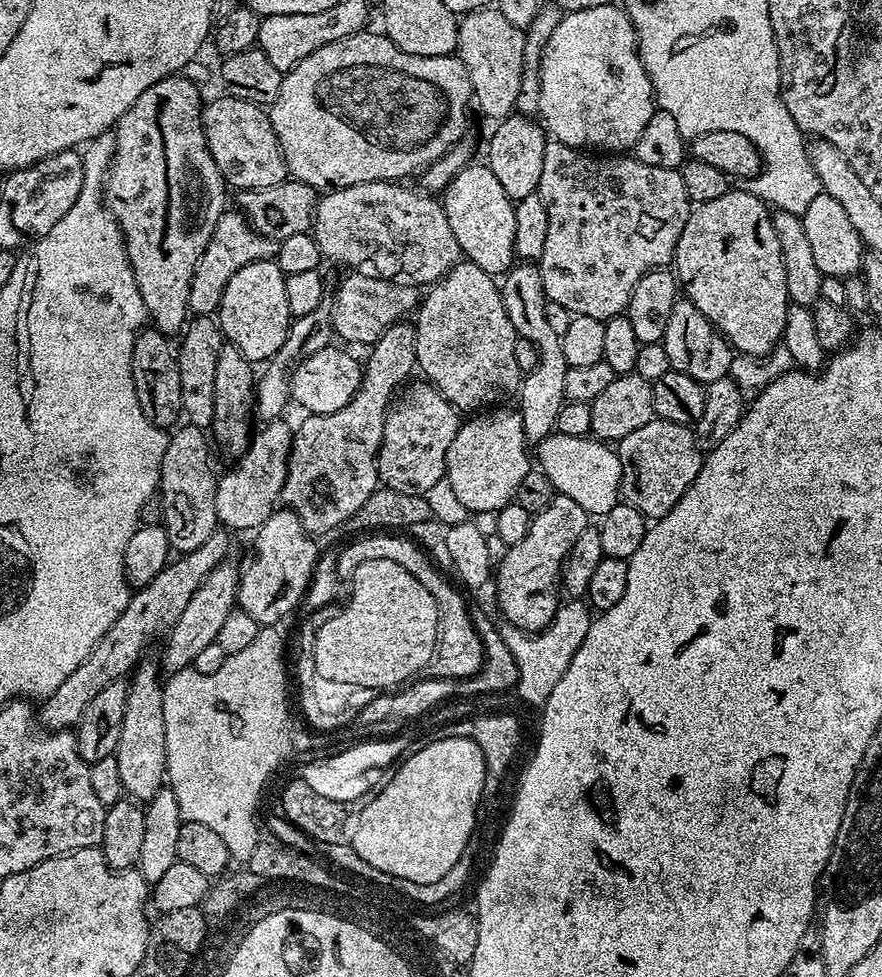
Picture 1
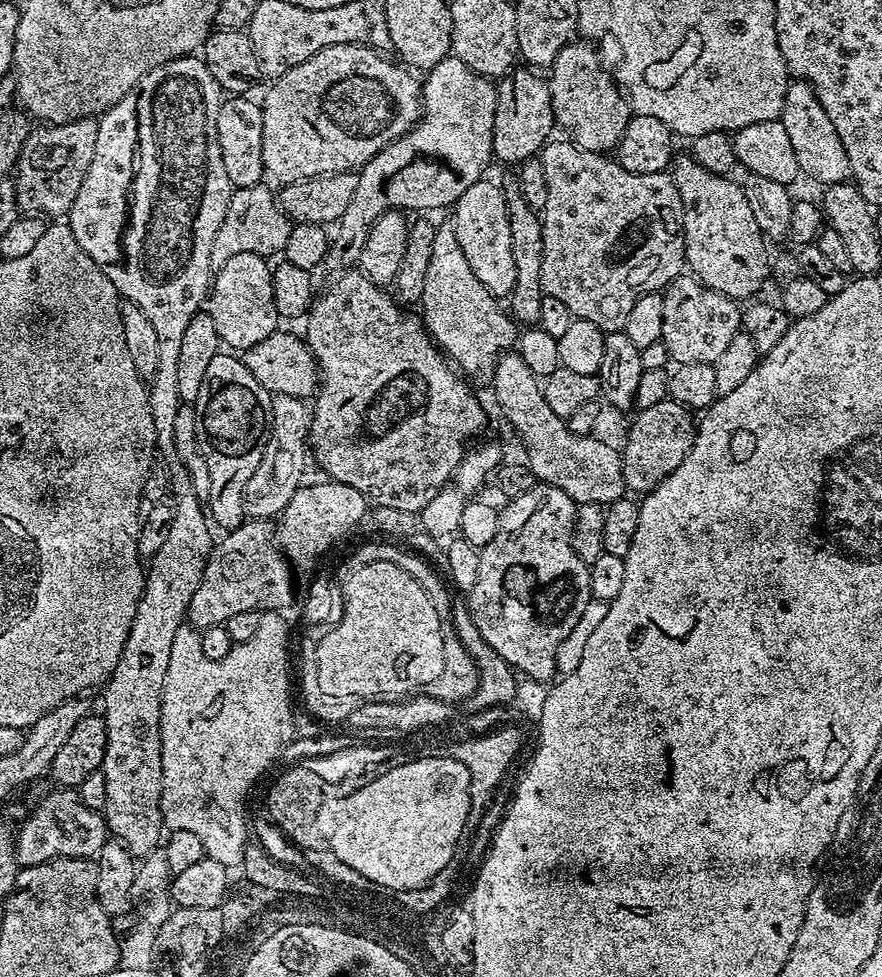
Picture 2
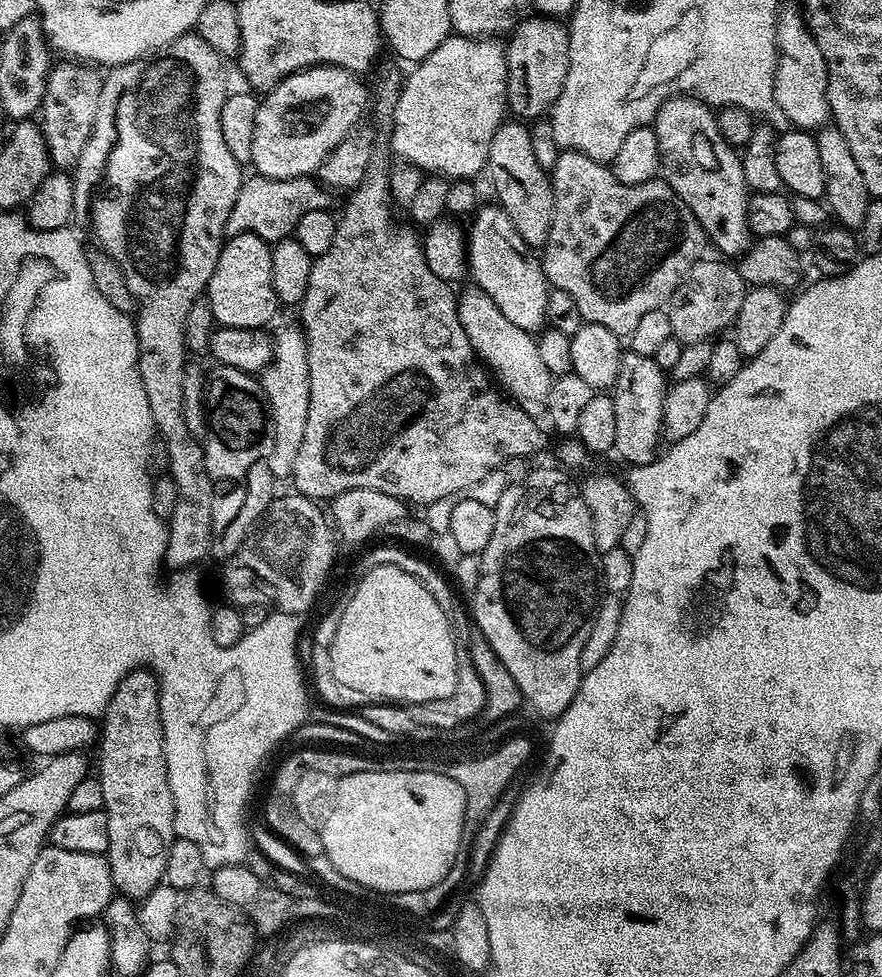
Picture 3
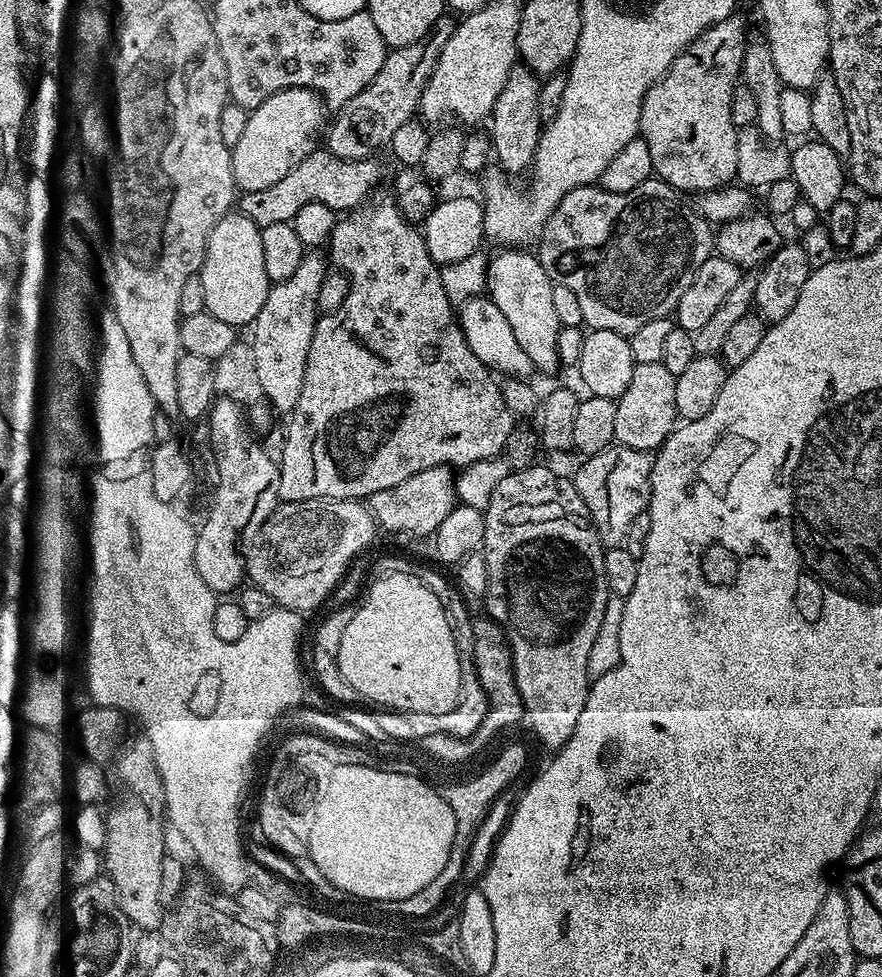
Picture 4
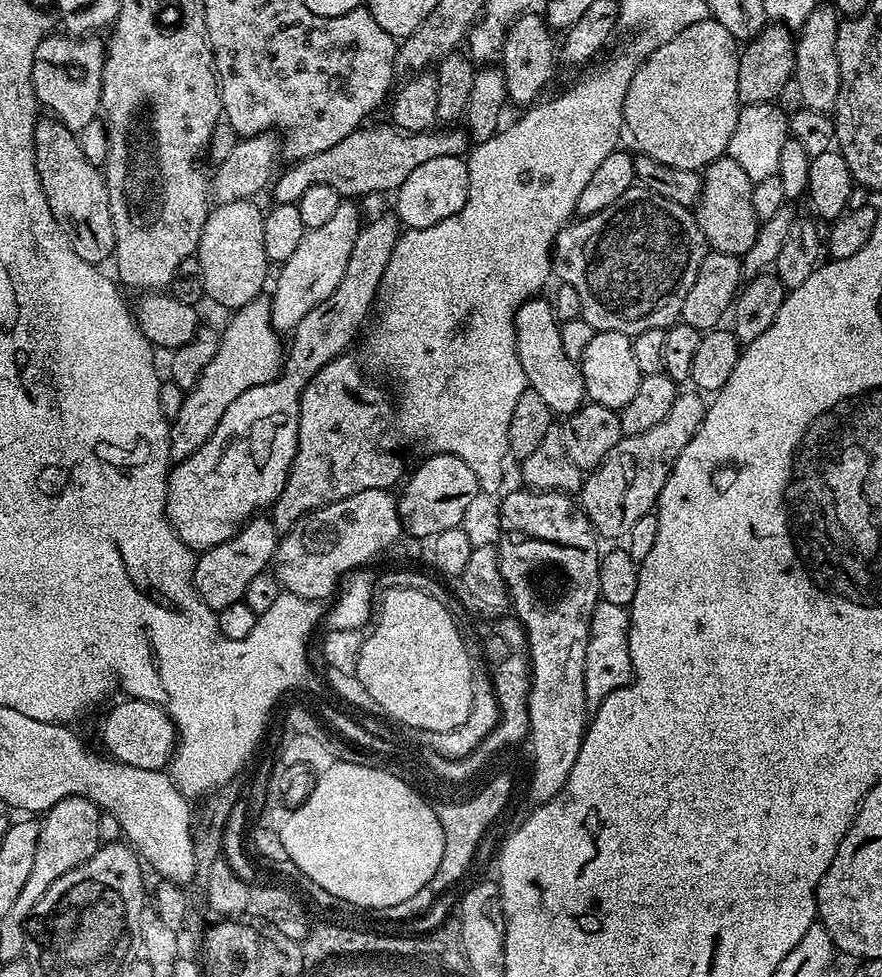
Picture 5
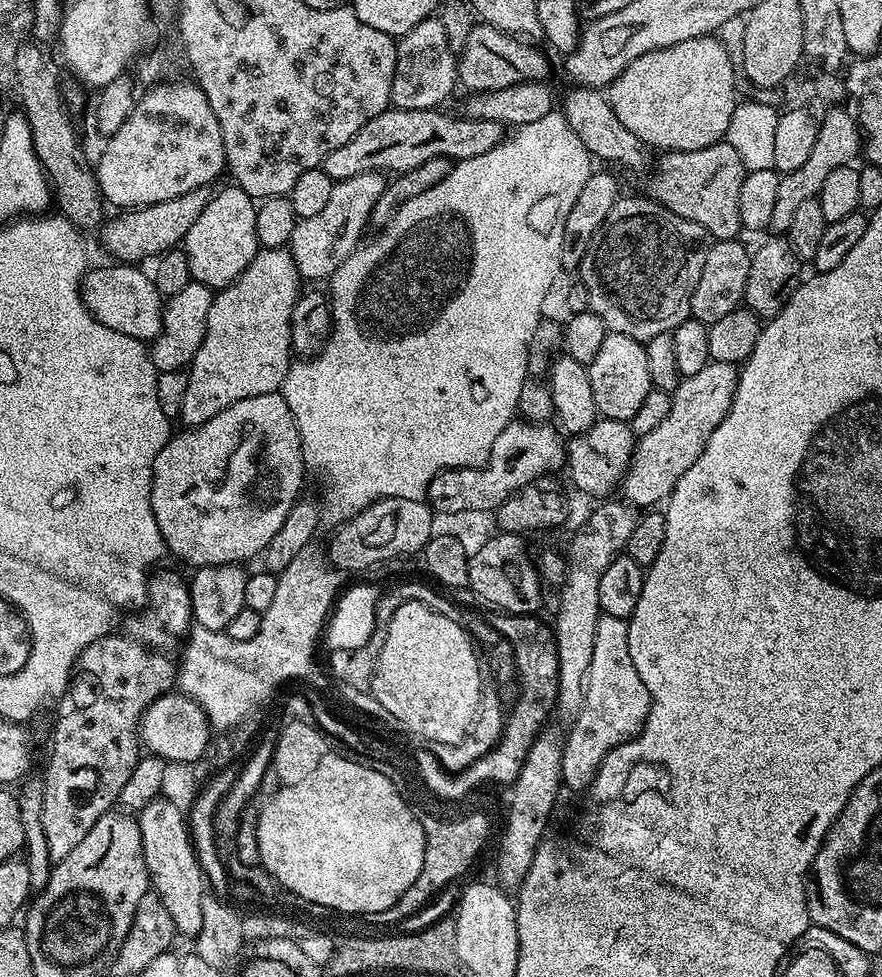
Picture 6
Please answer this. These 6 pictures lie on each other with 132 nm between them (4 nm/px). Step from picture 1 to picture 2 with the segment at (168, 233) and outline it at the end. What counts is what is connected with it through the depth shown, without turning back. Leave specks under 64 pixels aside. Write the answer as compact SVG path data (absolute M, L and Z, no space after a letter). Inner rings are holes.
M199 55L179 56L170 62L160 64L154 70L150 70L134 85L131 90L118 102L114 102L102 113L110 124L136 124L136 134L134 134L134 148L142 148L142 176L140 176L140 190L138 190L138 204L132 210L124 210L122 226L116 236L116 248L100 248L98 238L77 238L76 241L86 250L86 254L91 257L96 264L103 267L104 273L116 283L116 290L125 301L139 306L150 318L154 326L154 331L158 334L158 366L156 372L150 377L147 385L148 401L150 410L153 411L154 428L156 430L156 446L161 456L176 456L176 442L174 432L174 422L178 418L178 410L182 403L178 390L178 354L181 351L181 341L185 336L186 326L189 325L191 316L201 311L205 307L210 295L212 281L214 279L214 265L212 262L212 247L214 246L214 234L218 234L218 226L222 226L222 218L226 218L226 210L230 206L230 198L234 191L234 185L230 174L226 172L224 159L222 158L222 146L218 138L218 110L222 103L222 89L220 83L210 74L210 70L205 66L203 59Z

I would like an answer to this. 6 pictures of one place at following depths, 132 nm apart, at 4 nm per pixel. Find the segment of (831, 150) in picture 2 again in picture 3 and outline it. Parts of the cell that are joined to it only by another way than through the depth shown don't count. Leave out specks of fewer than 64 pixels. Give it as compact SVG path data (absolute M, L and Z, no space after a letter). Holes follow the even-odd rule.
M785 3L780 9L780 15L776 17L778 55L774 74L774 98L782 114L786 114L789 125L800 130L819 130L830 120L826 58L822 58L822 50L818 50L818 42L808 29L803 11L795 3L792 4Z

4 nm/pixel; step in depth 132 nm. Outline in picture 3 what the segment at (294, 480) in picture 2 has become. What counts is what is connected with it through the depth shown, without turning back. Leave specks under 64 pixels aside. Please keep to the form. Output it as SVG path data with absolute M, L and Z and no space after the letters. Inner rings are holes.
M295 323L284 324L272 337L272 363L262 373L264 396L268 400L268 410L272 417L274 430L274 450L270 454L270 466L273 477L291 477L292 467L298 458L298 450L302 446L302 437L306 434L306 414L310 414L310 370L308 369L308 344L304 341L304 333Z

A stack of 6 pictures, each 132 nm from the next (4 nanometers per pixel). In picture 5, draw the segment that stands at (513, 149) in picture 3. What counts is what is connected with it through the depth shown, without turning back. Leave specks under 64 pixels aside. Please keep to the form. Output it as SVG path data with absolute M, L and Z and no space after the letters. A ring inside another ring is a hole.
M532 15L519 16L508 27L504 33L504 51L498 57L504 73L507 99L523 106L531 106L541 99L540 91L551 82L556 72L556 60L558 64L558 40L552 37L555 36L553 29L549 28L543 15Z

